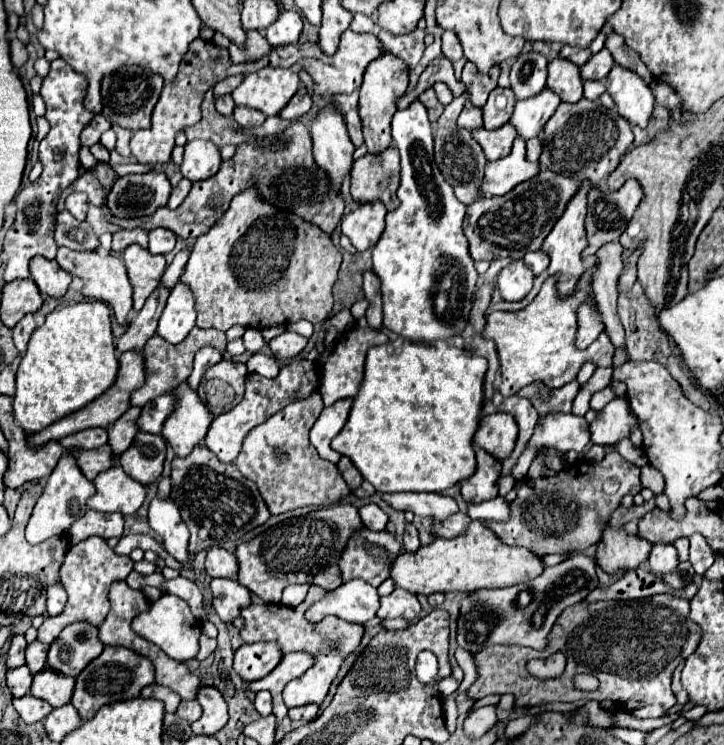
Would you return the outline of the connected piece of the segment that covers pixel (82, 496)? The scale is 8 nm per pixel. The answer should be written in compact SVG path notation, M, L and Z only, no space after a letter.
M65 452L63 458L57 462L55 470L51 472L51 476L47 478L45 482L45 488L43 488L43 494L41 498L37 500L35 508L33 508L33 514L29 518L29 524L27 524L27 530L25 530L25 538L29 544L41 544L43 540L47 538L53 538L53 536L61 536L69 530L69 526L81 518L81 514L87 510L85 502L89 496L95 494L95 486L91 480L87 480L81 470L77 468L75 464L75 458Z

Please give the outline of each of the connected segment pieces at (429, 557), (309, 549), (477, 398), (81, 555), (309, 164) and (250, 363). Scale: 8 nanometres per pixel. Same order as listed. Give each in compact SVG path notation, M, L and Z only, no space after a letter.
M473 520L465 532L457 538L443 540L437 538L429 546L421 546L415 554L399 554L391 562L391 578L399 588L413 594L433 594L433 592L473 592L479 588L505 588L519 582L537 578L543 572L543 560L521 546L503 544L481 520Z
M353 504L335 506L337 508L323 508L307 516L285 520L255 536L253 540L239 544L235 550L235 556L239 560L237 580L253 594L257 594L265 604L279 604L285 586L307 584L317 572L331 564L337 564L345 542L355 530L363 528L363 524Z
M399 338L399 340L389 340L381 346L373 346L367 352L365 358L365 372L363 372L363 380L359 386L357 396L353 398L353 408L349 414L347 424L343 426L343 430L333 438L331 448L335 452L339 452L341 456L347 456L355 468L363 474L365 480L369 480L375 490L385 490L385 492L443 492L447 488L451 488L453 484L469 478L475 474L475 452L471 448L473 442L473 434L477 430L477 424L481 420L481 408L483 408L483 378L487 372L487 360L483 356L477 356L469 350L461 350L455 348L447 342L413 342L407 338Z
M93 536L93 538L87 538L85 542L71 546L69 552L65 554L65 560L59 570L61 586L67 590L69 600L59 616L45 618L45 622L39 628L39 640L45 644L51 644L65 626L69 626L73 622L81 622L81 620L89 622L93 626L99 626L109 612L109 598L107 598L109 586L117 580L125 580L131 570L133 570L133 560L129 556L117 556L107 546L107 540Z
M293 122L283 132L273 134L263 140L279 140L283 142L283 148L267 150L265 146L259 146L259 142L251 142L251 140L241 142L237 144L235 156L231 160L225 160L221 164L221 170L213 178L207 178L203 182L193 182L189 196L179 208L169 210L167 206L163 206L153 216L143 216L143 218L133 218L133 220L111 216L111 222L127 230L167 228L175 232L179 238L189 238L189 236L197 238L205 234L205 230L209 230L225 214L235 194L251 186L257 186L257 192L261 194L261 198L265 198L267 202L273 202L273 206L277 206L279 210L293 212L305 222L315 224L323 232L331 234L343 216L343 196L339 192L333 194L333 190L329 190L329 176L325 174L325 170L317 168L313 160L313 152L311 152L311 136L309 136L307 126L301 122Z
M257 352L247 360L247 370L261 374L265 378L275 378L279 374L279 362L273 356L265 356L265 354Z

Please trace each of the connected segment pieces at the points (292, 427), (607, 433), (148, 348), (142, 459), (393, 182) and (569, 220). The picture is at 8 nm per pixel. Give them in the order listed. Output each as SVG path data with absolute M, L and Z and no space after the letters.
M313 392L305 400L291 402L285 410L267 418L261 426L255 426L235 460L237 470L257 484L261 498L271 514L283 514L301 506L329 506L345 498L351 490L337 474L337 466L319 458L317 450L309 442L309 430L323 410L323 400Z
M625 398L611 400L601 412L597 412L597 418L591 422L591 442L599 446L615 444L629 436L631 426L639 424L637 418L629 412Z
M195 328L187 338L185 342L177 344L177 346L169 346L169 342L161 340L157 334L145 344L143 348L143 362L145 362L145 384L141 388L135 390L135 394L131 394L131 406L145 406L147 402L151 402L153 398L161 396L161 394L167 394L169 390L173 390L177 386L177 382L183 382L189 378L189 374L193 372L193 356L199 348L203 346L215 346L219 350L225 350L225 332L219 332L219 330L201 330L201 328Z
M139 432L133 440L133 446L129 446L129 450L119 456L119 464L133 480L147 486L151 482L157 482L157 478L161 476L165 450L167 442L163 440L163 436Z
M389 146L381 154L365 154L353 162L351 168L351 196L355 202L371 202L375 198L383 200L387 210L397 208L397 188L399 188L399 152Z
M583 182L579 192L571 198L565 214L557 220L557 224L551 230L551 234L543 242L543 252L551 258L551 274L557 276L557 294L563 296L563 298L567 298L567 296L571 296L575 292L575 286L577 286L581 274L585 272L585 266L583 266L583 260L581 260L581 252L587 246L585 212L587 212L587 192L591 188L593 188L593 184Z

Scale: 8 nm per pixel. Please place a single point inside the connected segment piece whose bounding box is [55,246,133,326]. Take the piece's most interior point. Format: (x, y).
(105, 279)

